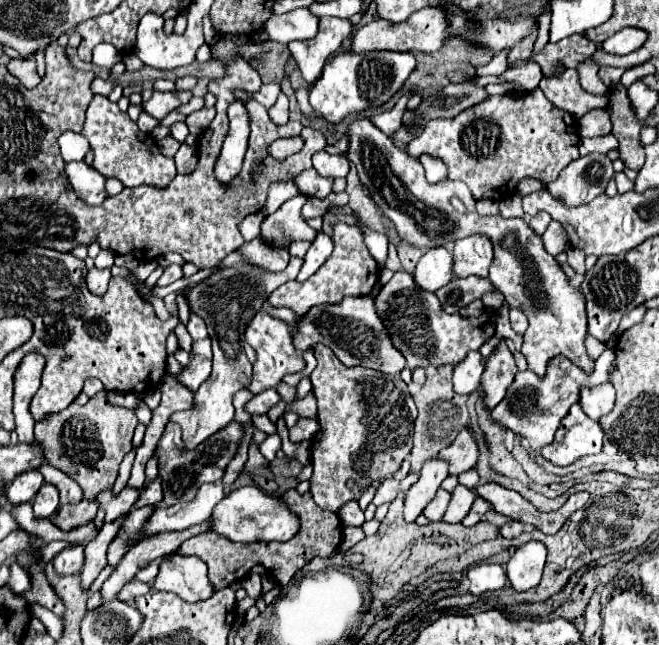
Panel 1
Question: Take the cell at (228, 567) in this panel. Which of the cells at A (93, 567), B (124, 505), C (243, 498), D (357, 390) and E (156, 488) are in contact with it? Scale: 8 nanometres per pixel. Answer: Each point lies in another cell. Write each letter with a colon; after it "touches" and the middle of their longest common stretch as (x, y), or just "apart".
A: apart
B: apart
C: touches (265, 540)
D: touches (319, 506)
E: apart

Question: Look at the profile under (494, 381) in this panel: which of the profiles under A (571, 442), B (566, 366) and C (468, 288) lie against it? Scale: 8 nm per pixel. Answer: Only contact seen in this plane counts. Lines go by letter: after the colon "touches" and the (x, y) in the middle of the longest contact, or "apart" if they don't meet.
A: apart
B: touches (505, 391)
C: apart

